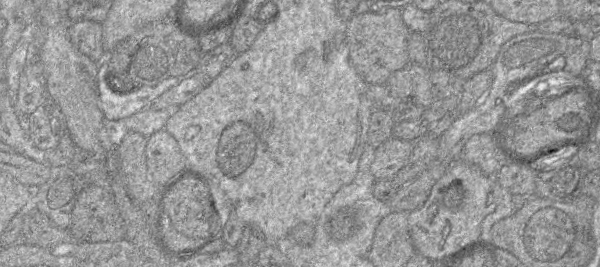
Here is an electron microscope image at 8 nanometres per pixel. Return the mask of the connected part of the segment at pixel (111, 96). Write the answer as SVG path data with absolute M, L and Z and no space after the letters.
M108 59L98 63L97 88L99 106L106 120L126 119L138 112L149 109L151 103L173 86L188 79L189 75L166 79L155 86L142 86L129 93L117 93L109 88Z

